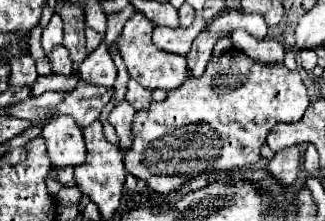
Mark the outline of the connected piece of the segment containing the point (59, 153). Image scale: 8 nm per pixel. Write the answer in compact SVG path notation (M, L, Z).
M57 116L51 124L43 126L47 154L57 168L79 166L85 160L85 140L81 128L71 116Z

